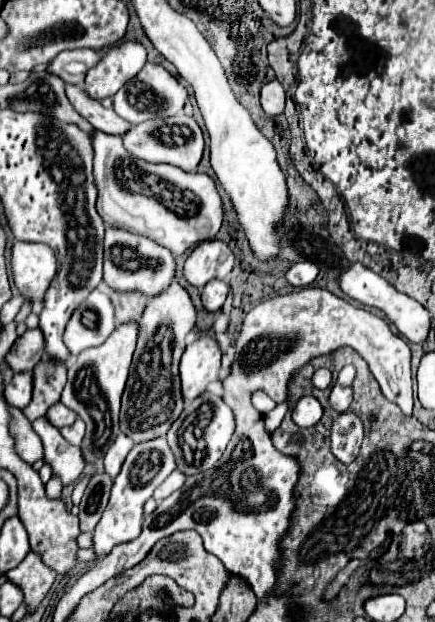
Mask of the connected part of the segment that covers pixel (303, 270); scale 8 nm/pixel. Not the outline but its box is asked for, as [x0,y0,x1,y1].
[287,261,319,287]

